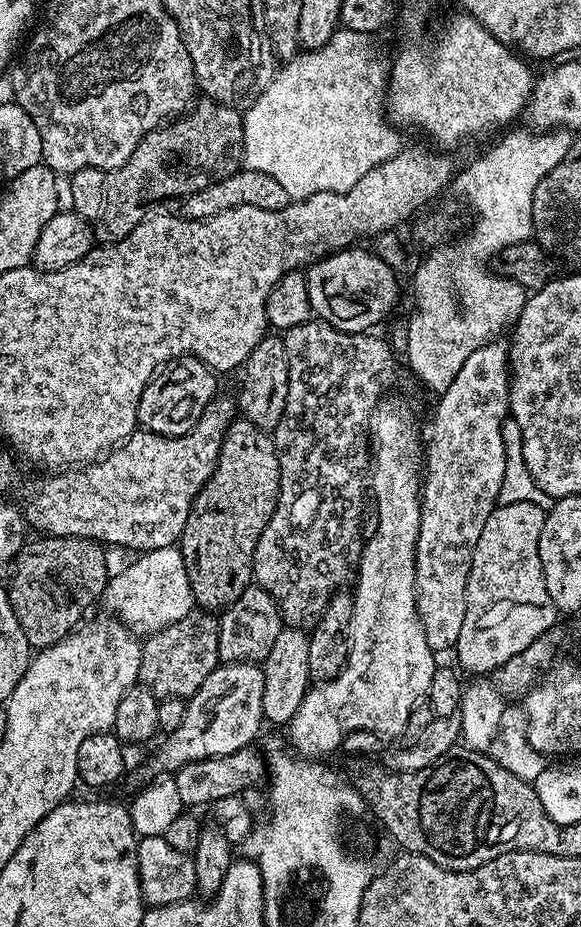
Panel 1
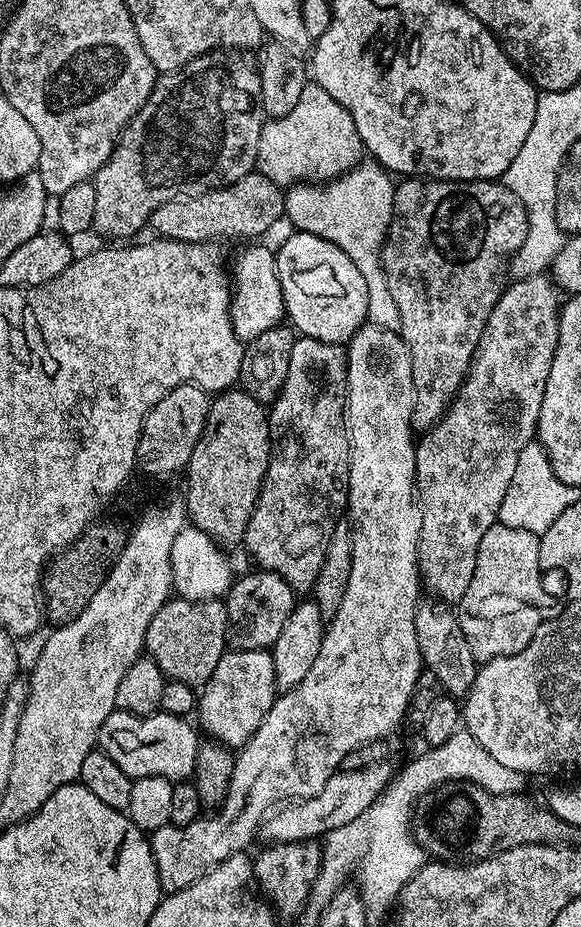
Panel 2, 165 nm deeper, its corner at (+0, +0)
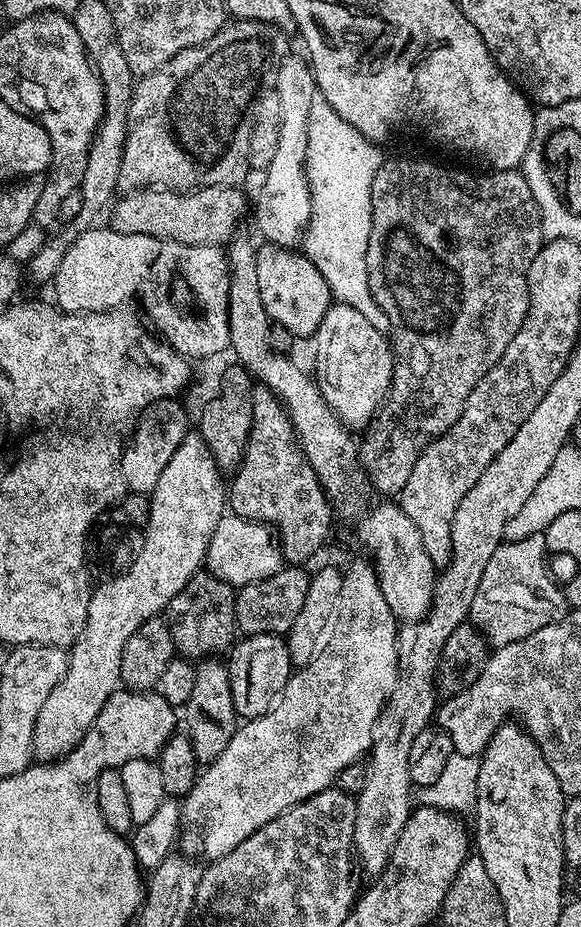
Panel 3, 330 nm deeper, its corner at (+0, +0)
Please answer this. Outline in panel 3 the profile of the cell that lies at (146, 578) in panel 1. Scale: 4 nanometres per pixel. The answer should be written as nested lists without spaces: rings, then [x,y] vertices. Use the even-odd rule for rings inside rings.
[[[225,514],[220,517],[218,526],[214,526],[214,534],[208,543],[206,568],[219,580],[233,586],[252,584],[280,571],[283,564],[279,541],[266,524]]]

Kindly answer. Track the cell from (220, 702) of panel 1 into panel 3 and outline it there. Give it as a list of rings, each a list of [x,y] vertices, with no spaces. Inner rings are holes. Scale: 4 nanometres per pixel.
[[[274,634],[244,636],[231,652],[232,657],[227,657],[226,663],[230,674],[230,694],[234,694],[237,717],[251,718],[266,714],[280,697],[280,691],[294,671],[287,639]]]

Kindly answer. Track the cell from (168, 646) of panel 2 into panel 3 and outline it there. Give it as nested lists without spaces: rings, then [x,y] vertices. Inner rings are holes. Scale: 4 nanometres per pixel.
[[[207,570],[197,572],[190,582],[186,582],[186,586],[182,586],[182,590],[178,590],[178,594],[174,594],[166,609],[166,619],[174,646],[181,657],[193,662],[212,658],[237,639],[236,594],[237,589],[233,585],[219,580]]]

